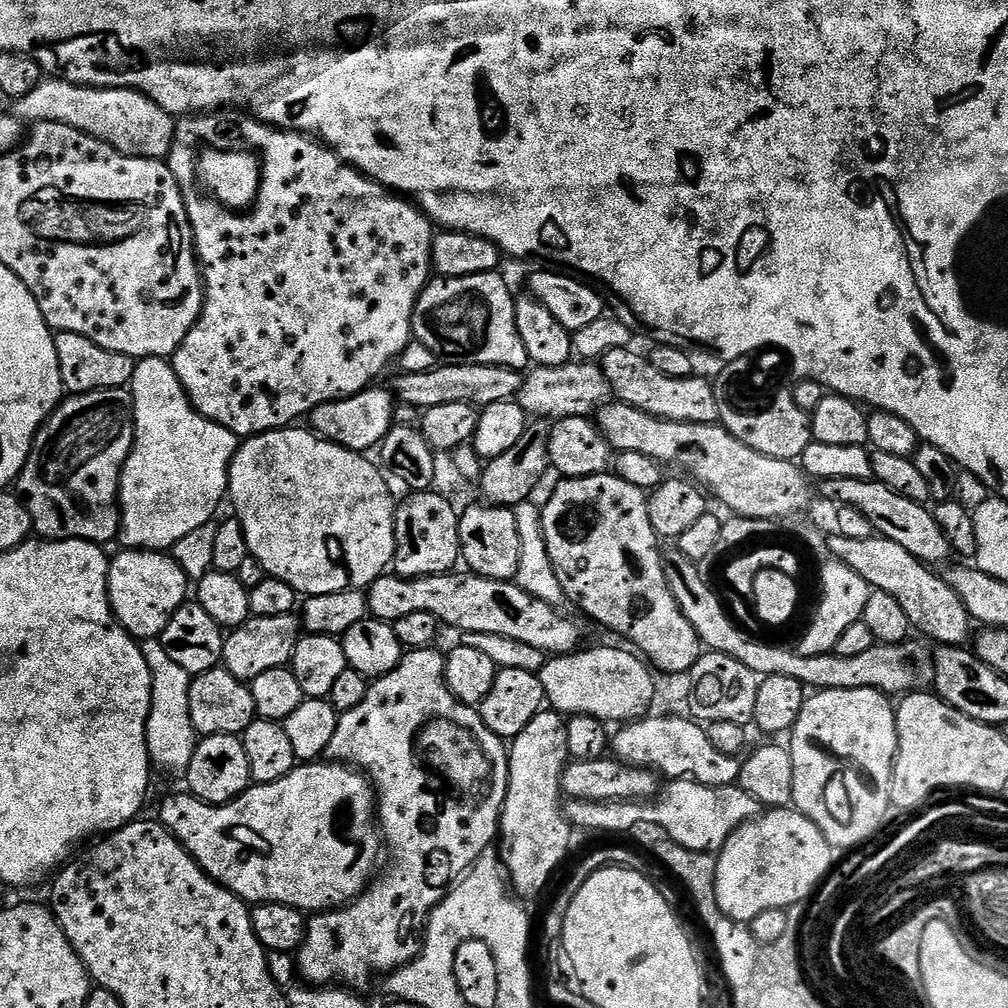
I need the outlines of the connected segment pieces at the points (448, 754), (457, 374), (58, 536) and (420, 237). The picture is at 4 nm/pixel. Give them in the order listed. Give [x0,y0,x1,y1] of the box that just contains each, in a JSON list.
[[295,647,508,990],[395,362,524,410],[14,388,135,546],[166,114,434,438]]

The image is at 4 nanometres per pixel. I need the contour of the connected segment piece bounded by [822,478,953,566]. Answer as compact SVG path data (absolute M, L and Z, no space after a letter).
M838 478L823 481L822 488L826 499L837 500L835 503L840 506L849 504L862 510L862 514L866 514L866 518L879 535L885 536L890 542L898 542L898 546L910 550L914 558L923 560L925 564L943 565L945 563L943 560L953 555L950 542L942 532L942 526L938 526L935 515L925 505L914 502L910 498L902 498L902 494L890 490L890 486L874 478L870 480Z

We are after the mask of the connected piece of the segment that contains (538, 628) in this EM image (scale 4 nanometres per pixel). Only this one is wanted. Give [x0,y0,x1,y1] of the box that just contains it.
[366,570,581,654]

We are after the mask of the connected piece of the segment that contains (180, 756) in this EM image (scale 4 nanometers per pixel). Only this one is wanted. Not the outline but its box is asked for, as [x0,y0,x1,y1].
[140,638,198,773]

